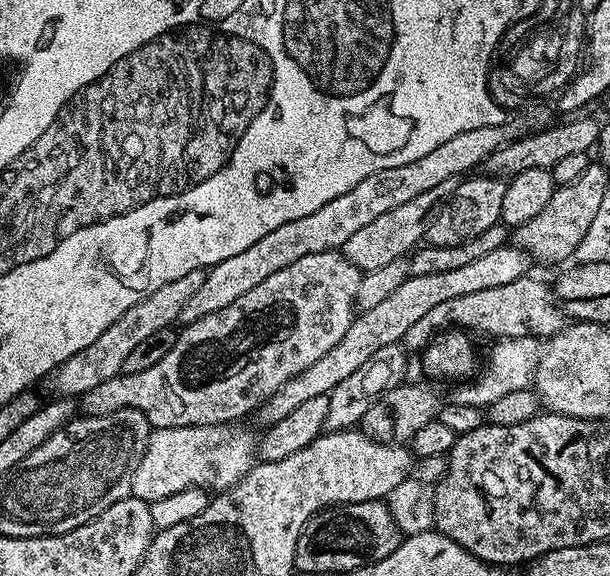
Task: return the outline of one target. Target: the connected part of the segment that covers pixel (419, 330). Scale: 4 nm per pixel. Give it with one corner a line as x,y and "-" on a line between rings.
529,274
510,282
506,286
493,286
491,290
477,290
474,294
462,294
462,298
450,298
450,302
442,302
442,306
434,306
430,314
426,314
419,322
414,322
410,330
406,330
402,341
405,349
409,353
416,354
421,351
432,339
432,337
441,329
449,326
455,326
459,329
467,330
469,333
481,332
484,336
491,338
503,338
513,340
523,336
534,336
537,338
551,338
565,327
566,317
560,311
560,305
554,299
554,292
551,287
548,288
540,280
535,280
535,275

